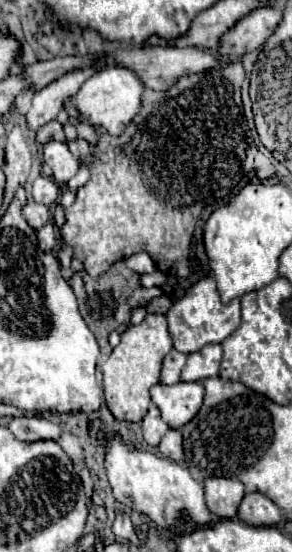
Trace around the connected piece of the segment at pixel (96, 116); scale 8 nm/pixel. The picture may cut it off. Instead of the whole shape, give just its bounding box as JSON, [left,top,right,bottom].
[75,66,145,136]

